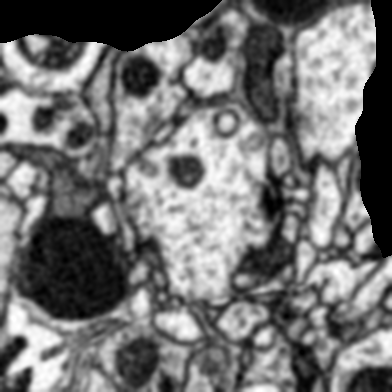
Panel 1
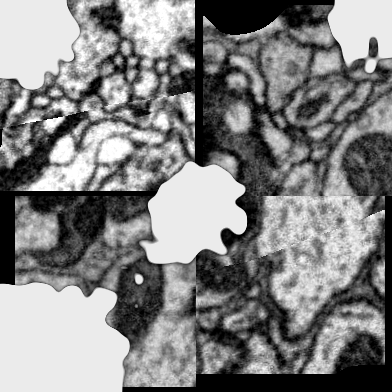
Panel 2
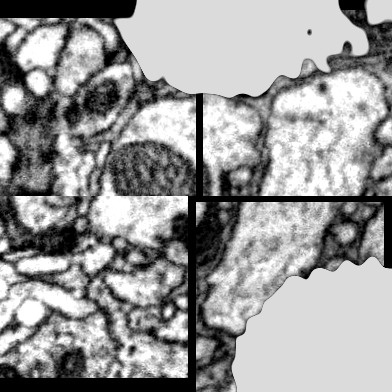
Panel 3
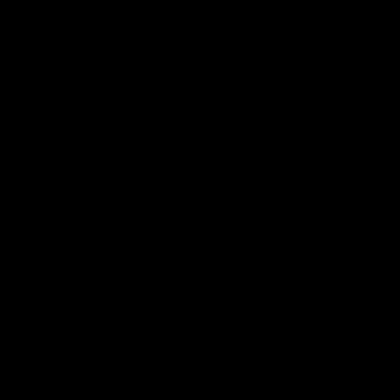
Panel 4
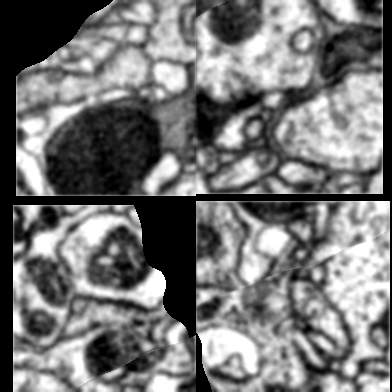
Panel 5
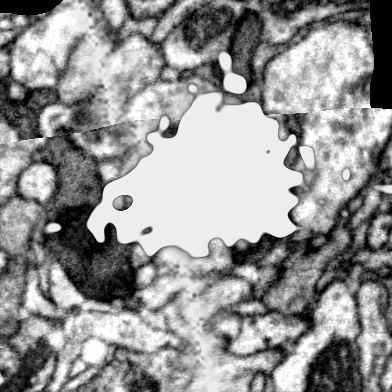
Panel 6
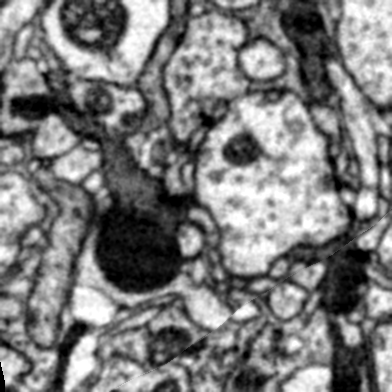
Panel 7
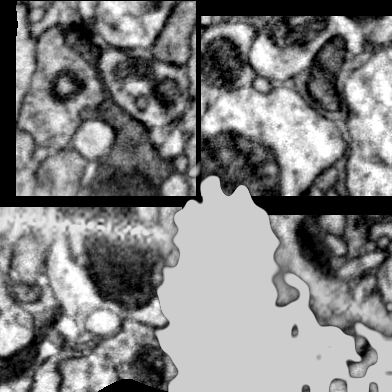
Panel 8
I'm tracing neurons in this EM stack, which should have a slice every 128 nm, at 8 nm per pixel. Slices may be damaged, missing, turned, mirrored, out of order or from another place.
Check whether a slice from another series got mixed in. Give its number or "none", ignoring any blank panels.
none

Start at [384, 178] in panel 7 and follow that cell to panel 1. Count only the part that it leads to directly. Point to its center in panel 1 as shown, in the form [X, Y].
[342, 239]

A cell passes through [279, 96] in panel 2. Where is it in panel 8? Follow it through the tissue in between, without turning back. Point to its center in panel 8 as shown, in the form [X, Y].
[174, 46]

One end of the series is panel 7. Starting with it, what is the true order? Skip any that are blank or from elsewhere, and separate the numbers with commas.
7, 1, 5, 8, 6, 3, 2

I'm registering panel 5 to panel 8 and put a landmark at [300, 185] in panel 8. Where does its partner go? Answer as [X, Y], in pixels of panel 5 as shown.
[238, 68]

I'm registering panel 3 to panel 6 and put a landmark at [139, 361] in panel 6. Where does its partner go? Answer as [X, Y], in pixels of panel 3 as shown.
[77, 323]

